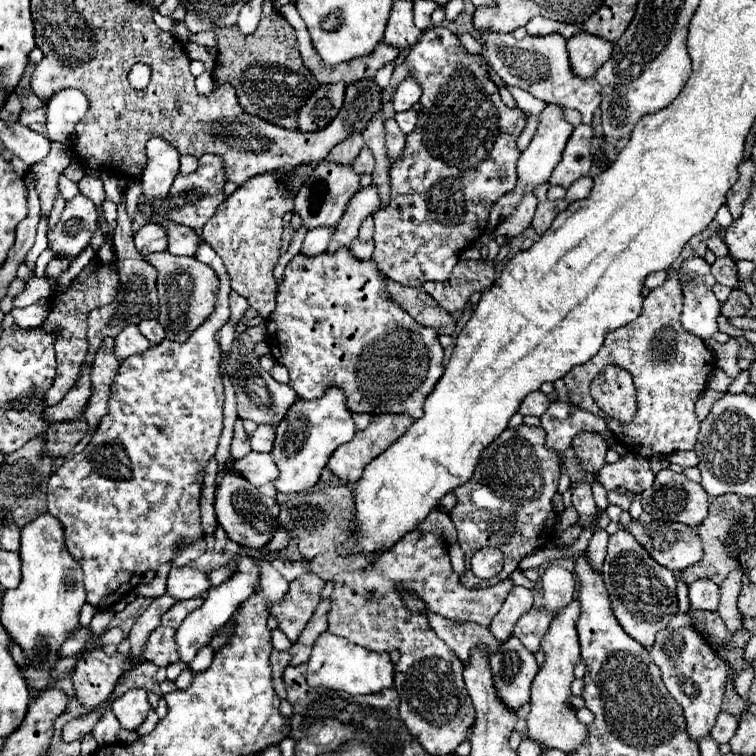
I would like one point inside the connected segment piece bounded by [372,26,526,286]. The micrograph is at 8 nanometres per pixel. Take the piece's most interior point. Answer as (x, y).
(464, 131)

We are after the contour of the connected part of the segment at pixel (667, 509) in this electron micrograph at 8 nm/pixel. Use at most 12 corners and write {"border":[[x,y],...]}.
{"border":[[660,470],[642,492],[656,520],[696,526],[708,494],[684,474]]}

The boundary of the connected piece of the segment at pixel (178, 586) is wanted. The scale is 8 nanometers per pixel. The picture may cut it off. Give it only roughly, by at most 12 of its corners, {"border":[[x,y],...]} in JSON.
{"border":[[172,568],[168,594],[176,600],[198,598],[212,584],[196,568]]}

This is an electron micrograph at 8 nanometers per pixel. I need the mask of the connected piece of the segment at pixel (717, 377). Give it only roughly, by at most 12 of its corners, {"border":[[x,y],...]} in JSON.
{"border":[[720,368],[708,376],[708,388],[726,392],[732,378]]}

